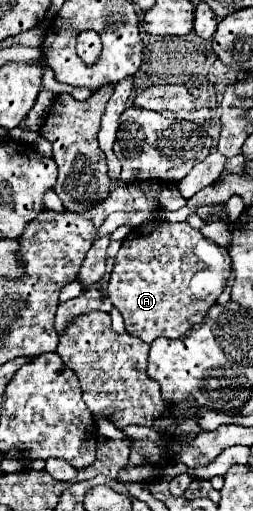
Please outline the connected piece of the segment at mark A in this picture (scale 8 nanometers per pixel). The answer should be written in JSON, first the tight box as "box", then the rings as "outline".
{"box":[108,221,230,343],"outline":[[[148,221],[122,241],[108,283],[108,297],[122,313],[126,331],[144,343],[156,337],[180,339],[216,303],[230,277],[230,255],[188,223]]]}

